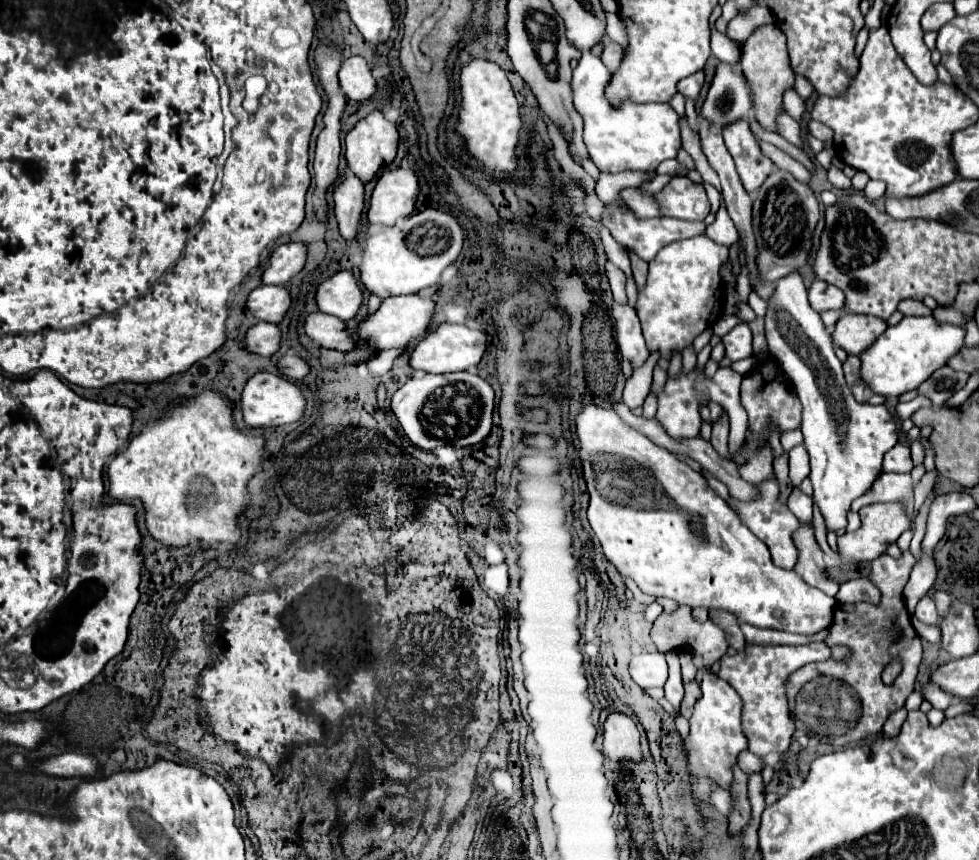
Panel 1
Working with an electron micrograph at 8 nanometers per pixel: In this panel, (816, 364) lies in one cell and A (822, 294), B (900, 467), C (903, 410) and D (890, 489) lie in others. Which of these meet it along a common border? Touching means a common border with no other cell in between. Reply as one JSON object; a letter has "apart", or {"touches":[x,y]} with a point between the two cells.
{"A":{"touches":[810,304]},"B":{"touches":[884,454]},"C":{"touches":[895,416]},"D":{"touches":[865,491]}}

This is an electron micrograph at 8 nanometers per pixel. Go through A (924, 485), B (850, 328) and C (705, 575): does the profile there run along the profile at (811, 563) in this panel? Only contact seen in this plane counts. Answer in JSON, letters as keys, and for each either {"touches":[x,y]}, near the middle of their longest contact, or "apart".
{"A":"apart","B":"apart","C":{"touches":[811,585]}}

